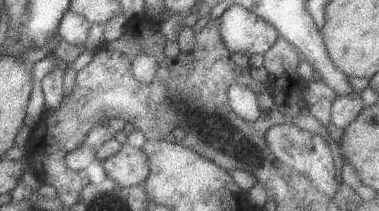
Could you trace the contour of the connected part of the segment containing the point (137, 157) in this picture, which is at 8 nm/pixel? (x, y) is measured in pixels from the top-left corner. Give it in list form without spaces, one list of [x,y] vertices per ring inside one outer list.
[[[129,142],[115,157],[104,162],[103,165],[108,177],[123,187],[146,184],[153,167],[146,149],[132,146]]]

